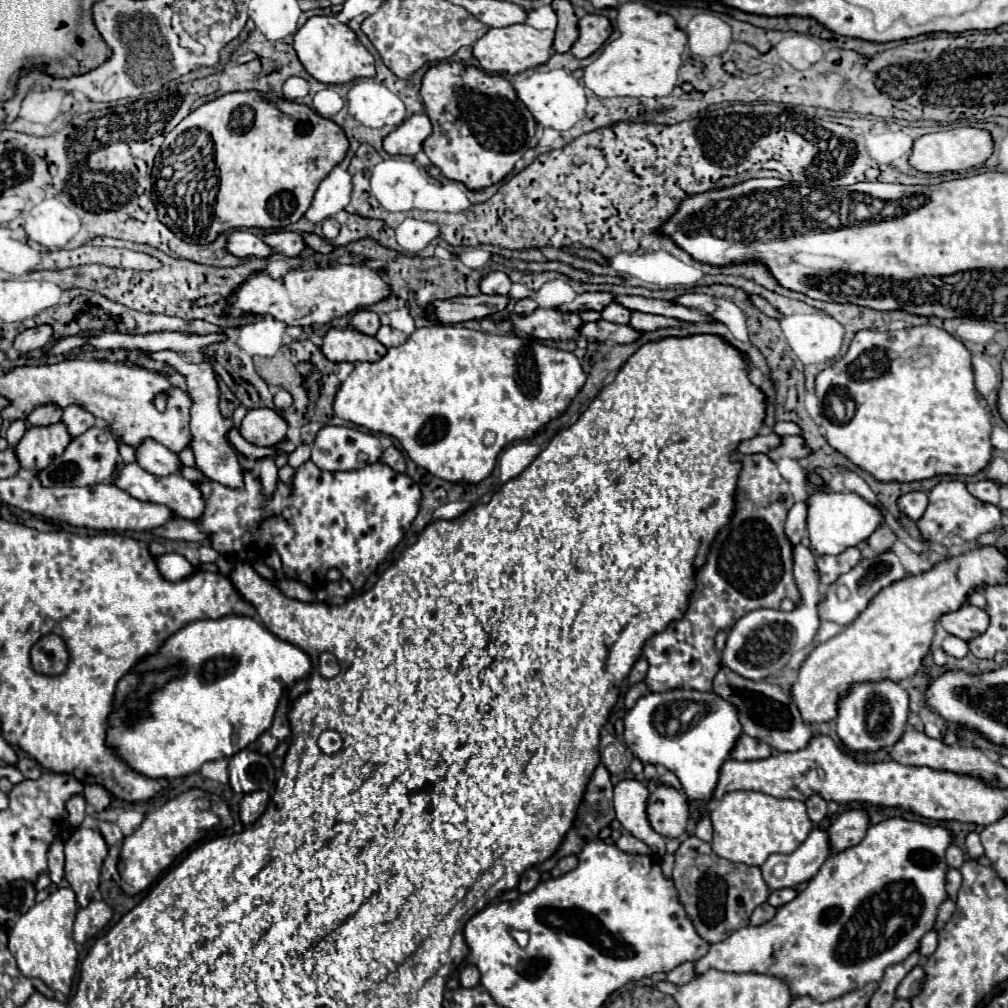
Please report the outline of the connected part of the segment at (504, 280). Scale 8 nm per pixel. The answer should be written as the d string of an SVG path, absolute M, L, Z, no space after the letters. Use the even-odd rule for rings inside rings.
M497 271L497 273L489 273L487 277L483 277L479 289L485 295L507 295L511 289L511 281L505 273Z

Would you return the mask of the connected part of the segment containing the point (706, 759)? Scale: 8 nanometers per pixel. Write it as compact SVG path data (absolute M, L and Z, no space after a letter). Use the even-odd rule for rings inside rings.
M673 689L665 693L647 693L625 715L625 745L643 763L663 765L677 775L689 807L695 811L693 823L699 823L701 817L709 813L721 767L729 759L741 733L737 707L713 695L713 691ZM685 711L691 713L689 721L683 721Z

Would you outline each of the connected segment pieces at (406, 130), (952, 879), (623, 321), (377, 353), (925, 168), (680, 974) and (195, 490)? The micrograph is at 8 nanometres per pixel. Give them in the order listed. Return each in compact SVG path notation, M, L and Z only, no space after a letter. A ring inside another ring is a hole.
M425 113L411 115L405 119L393 133L389 133L383 141L383 149L389 155L417 155L423 151L425 139L433 133L429 117Z
M949 869L947 871L947 893L951 899L957 899L957 891L961 887L961 873L959 869Z
M611 303L611 305L605 307L603 313L601 313L601 317L603 317L605 321L619 323L619 325L629 325L629 315L631 315L631 311L625 309L625 307L621 307L621 305L617 305L617 303Z
M329 329L323 341L325 343L321 351L329 361L335 363L375 363L387 353L387 347L381 345L375 337L361 335L353 329Z
M961 127L949 131L927 133L913 143L909 165L921 173L945 173L945 171L965 171L985 163L993 153L993 141L987 131L975 127Z
M681 963L679 967L675 967L673 971L667 973L667 981L681 985L681 983L689 983L693 979L693 975L695 975L693 973L693 963Z
M131 463L131 465L121 467L121 473L115 479L115 483L117 483L117 487L121 487L129 495L133 495L135 499L165 505L165 507L169 507L173 511L173 515L183 517L187 521L199 521L203 517L203 513L205 513L205 499L201 495L201 489L195 483L187 481L183 475L157 477L157 475L151 475L145 469L141 469L137 463Z

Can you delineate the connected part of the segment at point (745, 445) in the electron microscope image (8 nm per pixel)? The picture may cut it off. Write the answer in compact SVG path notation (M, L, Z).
M775 433L755 435L753 439L743 441L743 443L737 447L737 453L741 453L741 455L767 453L767 451L771 451L771 449L773 449L773 447L777 447L777 445L779 445L779 435L775 435Z

